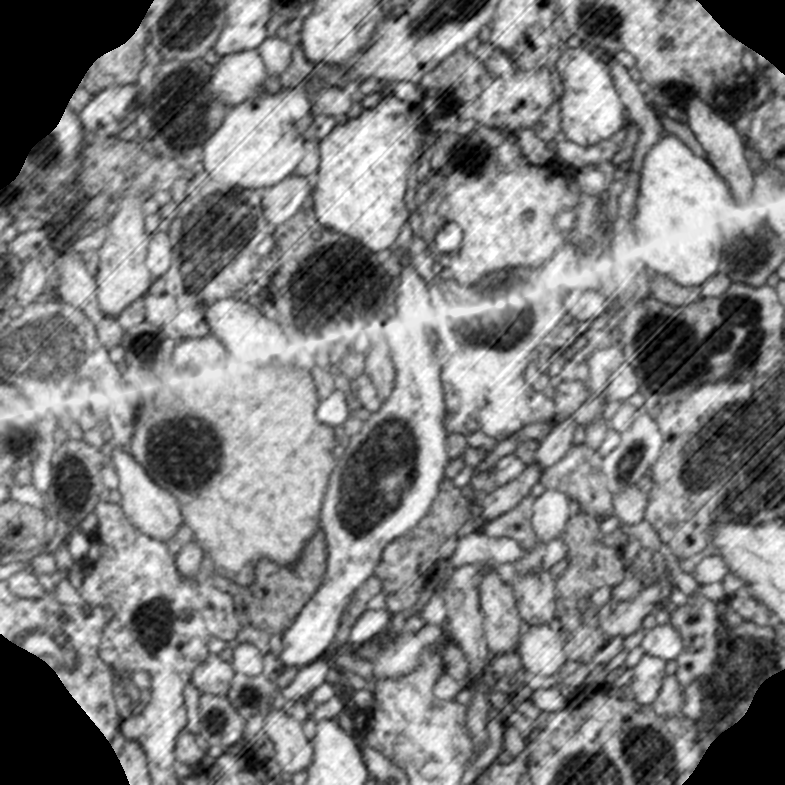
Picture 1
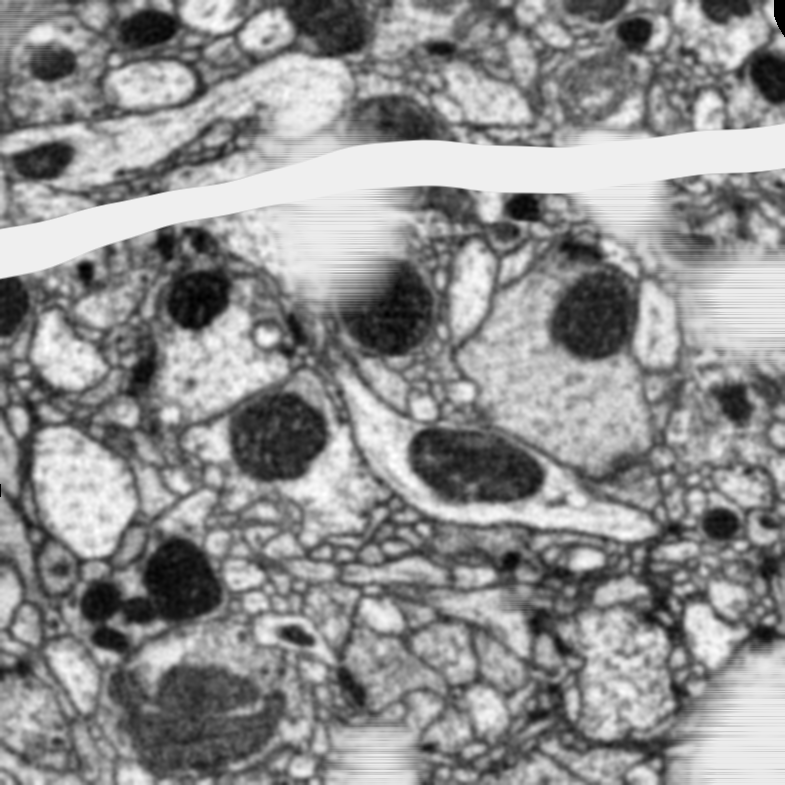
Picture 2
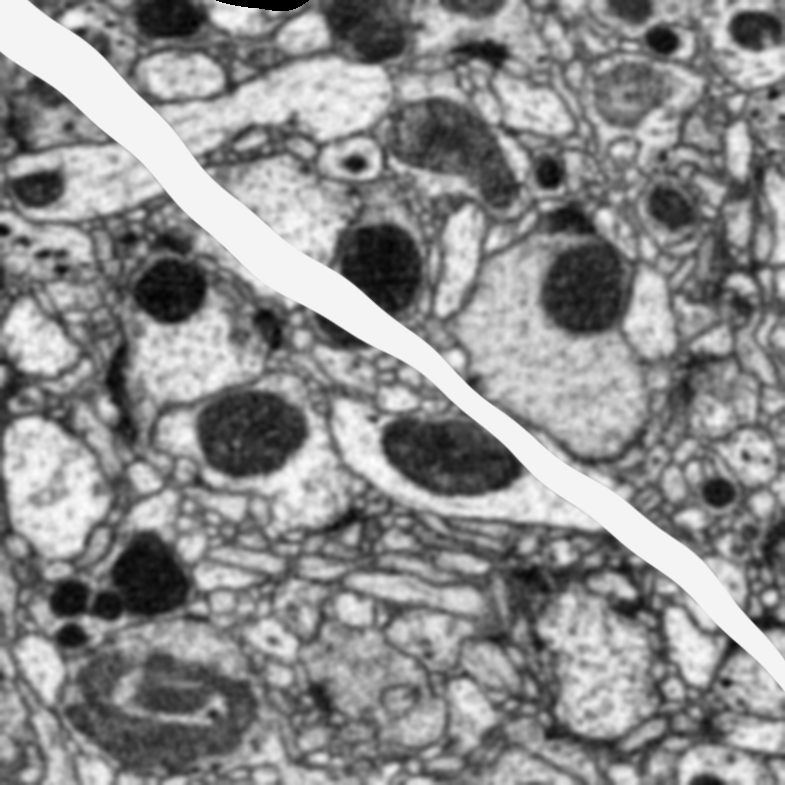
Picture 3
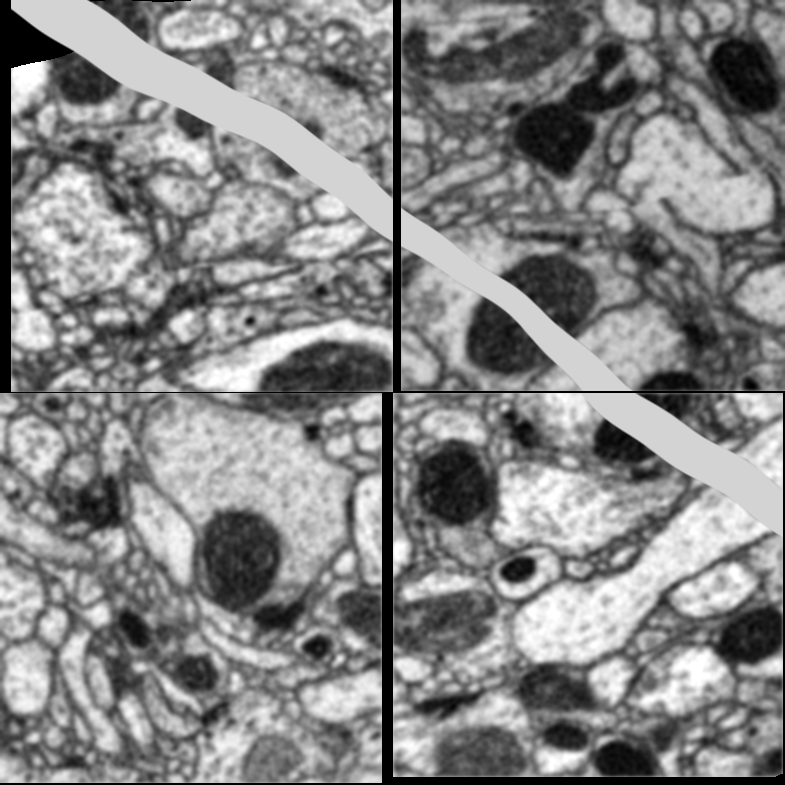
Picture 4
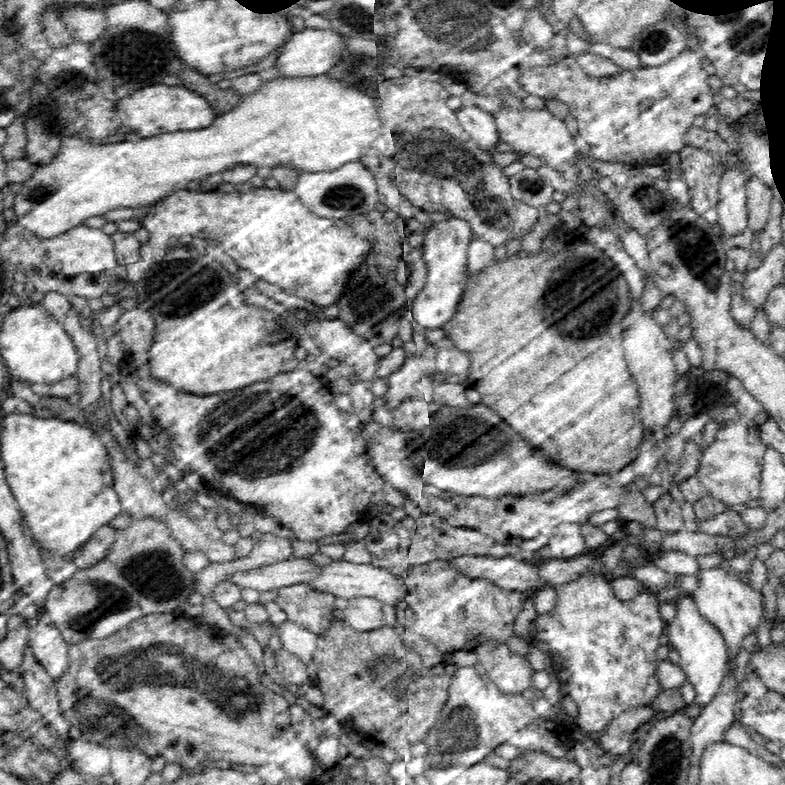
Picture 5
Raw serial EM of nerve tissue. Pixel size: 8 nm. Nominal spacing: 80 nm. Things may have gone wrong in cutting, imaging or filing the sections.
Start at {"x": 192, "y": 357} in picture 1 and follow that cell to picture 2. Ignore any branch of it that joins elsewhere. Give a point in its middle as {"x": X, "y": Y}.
{"x": 513, "y": 266}

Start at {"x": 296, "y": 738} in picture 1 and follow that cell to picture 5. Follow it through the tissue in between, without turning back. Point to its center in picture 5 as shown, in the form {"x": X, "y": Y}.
{"x": 735, "y": 608}

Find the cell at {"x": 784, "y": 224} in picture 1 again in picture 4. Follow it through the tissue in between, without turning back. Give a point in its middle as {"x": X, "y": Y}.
{"x": 718, "y": 14}

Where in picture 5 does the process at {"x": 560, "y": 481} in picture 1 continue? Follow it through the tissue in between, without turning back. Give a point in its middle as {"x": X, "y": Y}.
{"x": 300, "y": 604}

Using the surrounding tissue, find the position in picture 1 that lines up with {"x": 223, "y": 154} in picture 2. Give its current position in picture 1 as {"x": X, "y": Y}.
{"x": 346, "y": 127}

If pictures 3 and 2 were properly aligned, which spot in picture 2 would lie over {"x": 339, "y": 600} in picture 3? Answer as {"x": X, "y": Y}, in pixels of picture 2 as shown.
{"x": 366, "y": 607}

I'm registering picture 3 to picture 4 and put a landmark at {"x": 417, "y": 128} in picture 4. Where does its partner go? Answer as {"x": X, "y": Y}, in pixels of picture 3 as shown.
{"x": 267, "y": 637}

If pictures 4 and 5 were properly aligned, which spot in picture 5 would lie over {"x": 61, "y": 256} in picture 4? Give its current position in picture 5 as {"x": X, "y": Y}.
{"x": 632, "y": 640}

